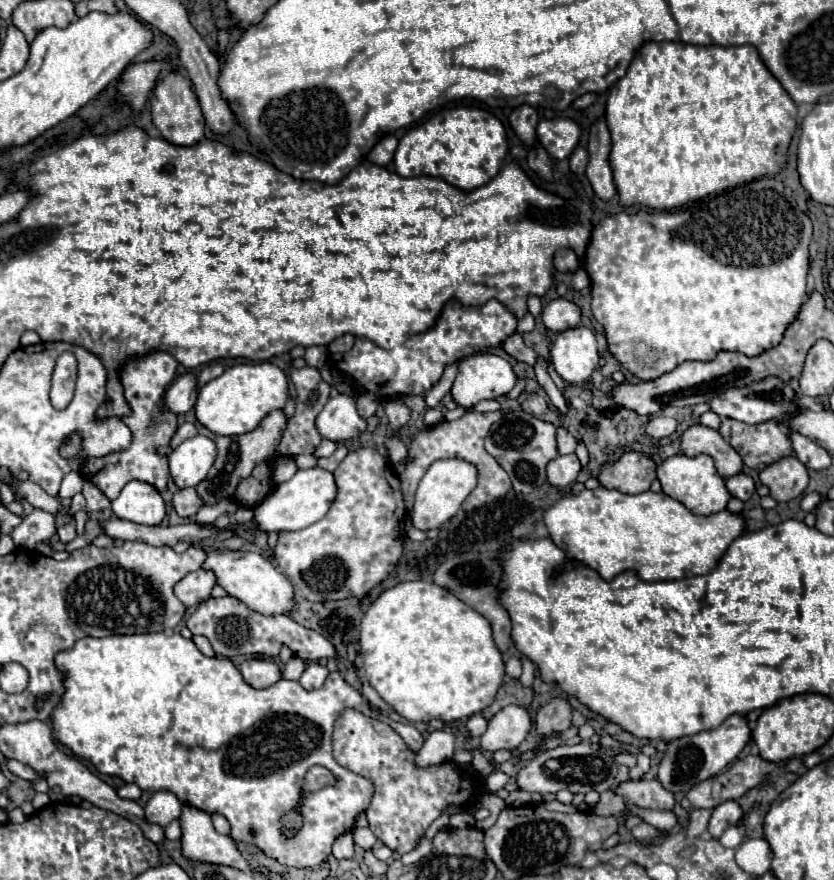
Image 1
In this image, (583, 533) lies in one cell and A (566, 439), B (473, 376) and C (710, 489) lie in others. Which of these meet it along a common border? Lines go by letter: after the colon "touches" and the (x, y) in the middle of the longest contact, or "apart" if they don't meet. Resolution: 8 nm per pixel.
A: apart
B: apart
C: touches (687, 507)

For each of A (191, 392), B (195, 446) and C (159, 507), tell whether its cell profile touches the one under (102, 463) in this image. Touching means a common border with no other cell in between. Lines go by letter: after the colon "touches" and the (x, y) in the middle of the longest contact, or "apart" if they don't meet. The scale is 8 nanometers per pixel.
A: touches (165, 394)
B: touches (168, 466)
C: touches (141, 481)

